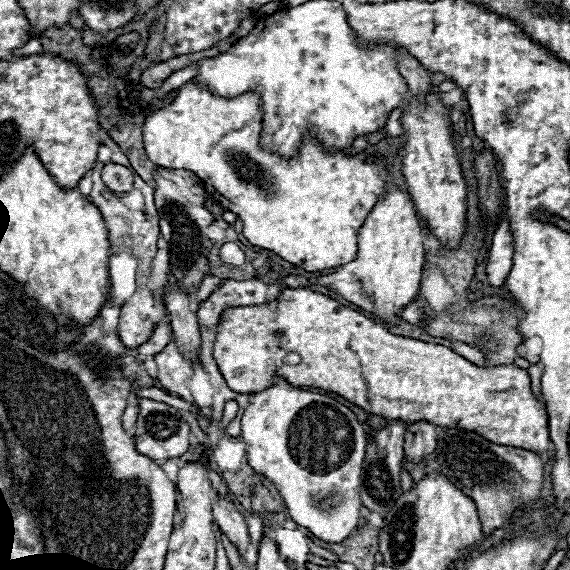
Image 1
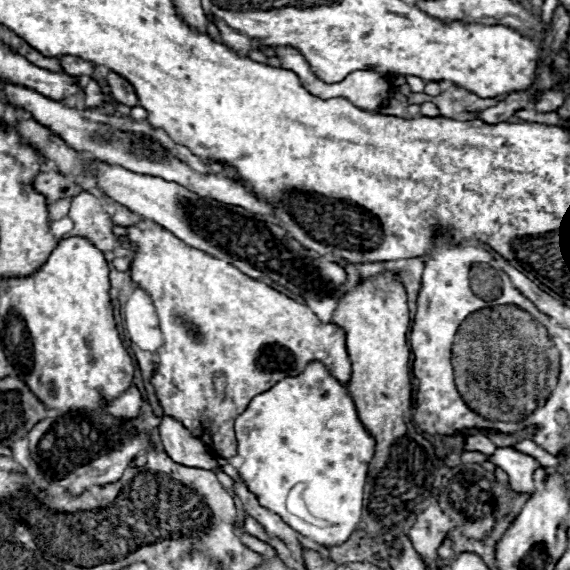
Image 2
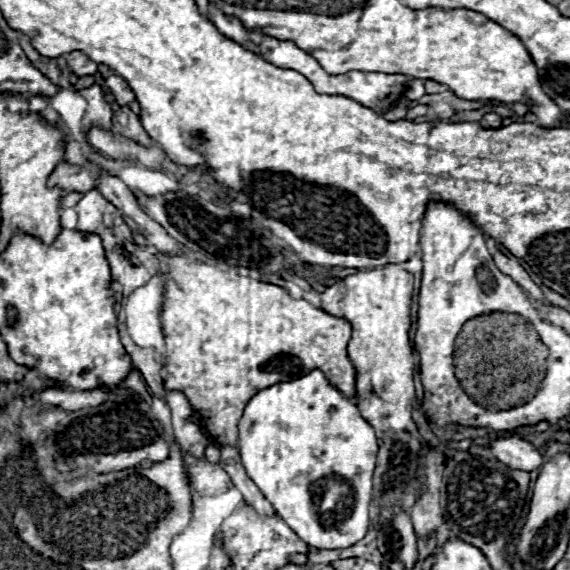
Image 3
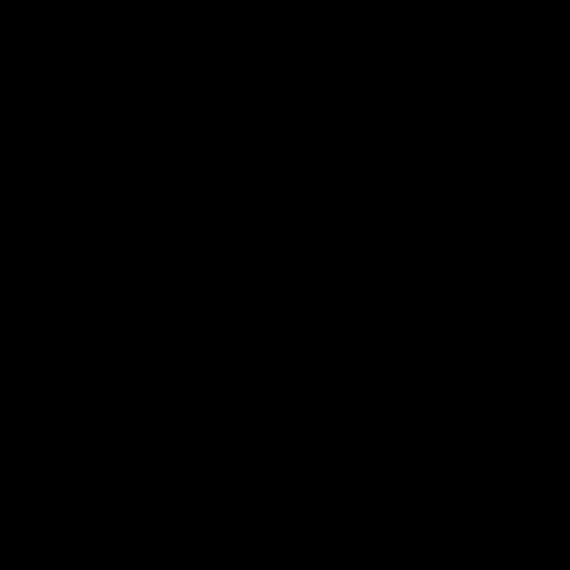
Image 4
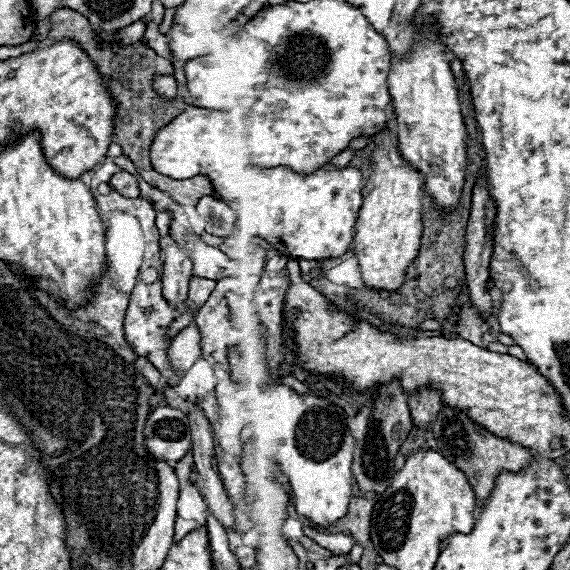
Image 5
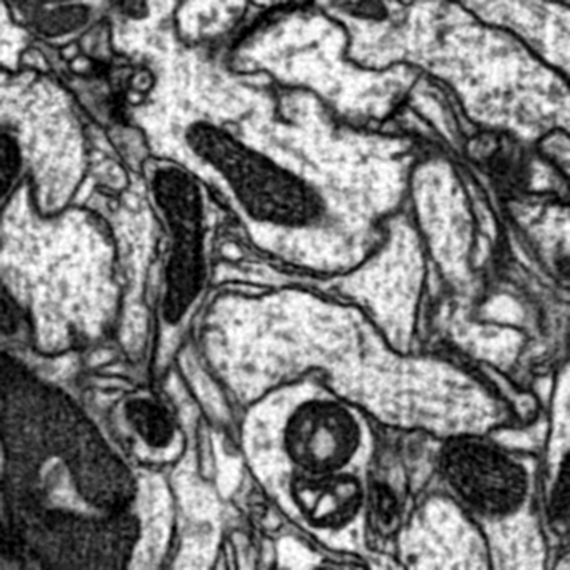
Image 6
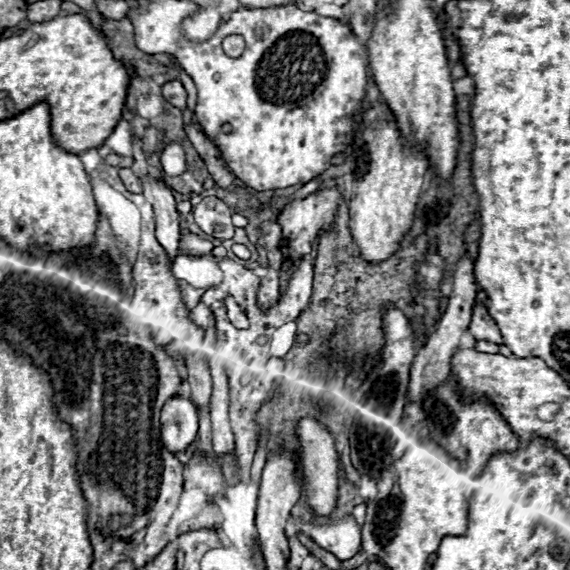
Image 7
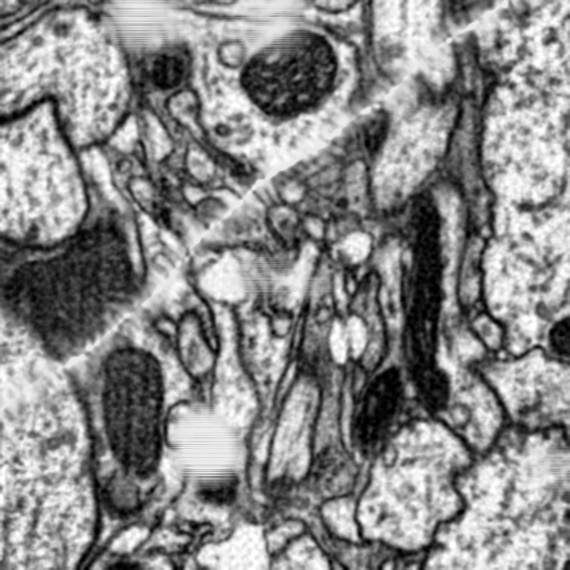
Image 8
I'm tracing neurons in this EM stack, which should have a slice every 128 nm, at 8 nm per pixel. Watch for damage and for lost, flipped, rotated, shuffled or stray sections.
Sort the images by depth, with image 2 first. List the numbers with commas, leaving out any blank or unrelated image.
2, 3, 6, 1, 5, 7, 8

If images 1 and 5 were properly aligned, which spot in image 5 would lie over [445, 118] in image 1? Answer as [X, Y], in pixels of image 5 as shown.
[444, 112]

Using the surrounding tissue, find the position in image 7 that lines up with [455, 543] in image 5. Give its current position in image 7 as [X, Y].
[457, 551]

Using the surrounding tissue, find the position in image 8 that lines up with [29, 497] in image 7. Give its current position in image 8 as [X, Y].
[23, 482]

